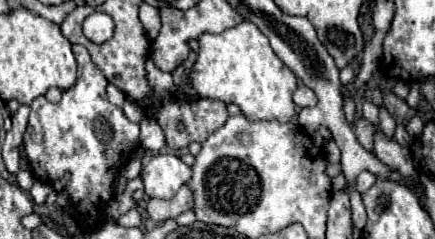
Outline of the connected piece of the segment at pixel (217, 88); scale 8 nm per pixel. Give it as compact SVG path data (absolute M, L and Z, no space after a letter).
M244 21L218 35L204 33L200 37L200 53L190 69L190 83L200 97L236 103L250 121L288 123L296 115L292 93L296 91L296 75L272 51L266 35L250 21Z

